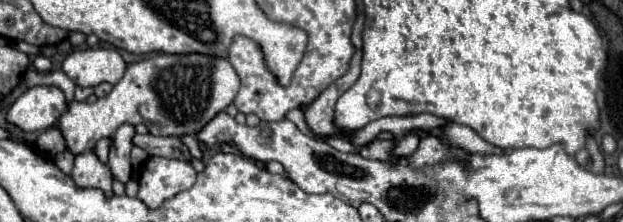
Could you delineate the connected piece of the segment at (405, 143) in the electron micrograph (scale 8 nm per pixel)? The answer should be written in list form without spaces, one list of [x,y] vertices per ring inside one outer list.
[[[406,135],[406,139],[398,139],[392,147],[392,155],[394,157],[406,157],[406,155],[414,153],[418,147],[418,141],[420,141],[420,137],[416,137],[416,135]]]

